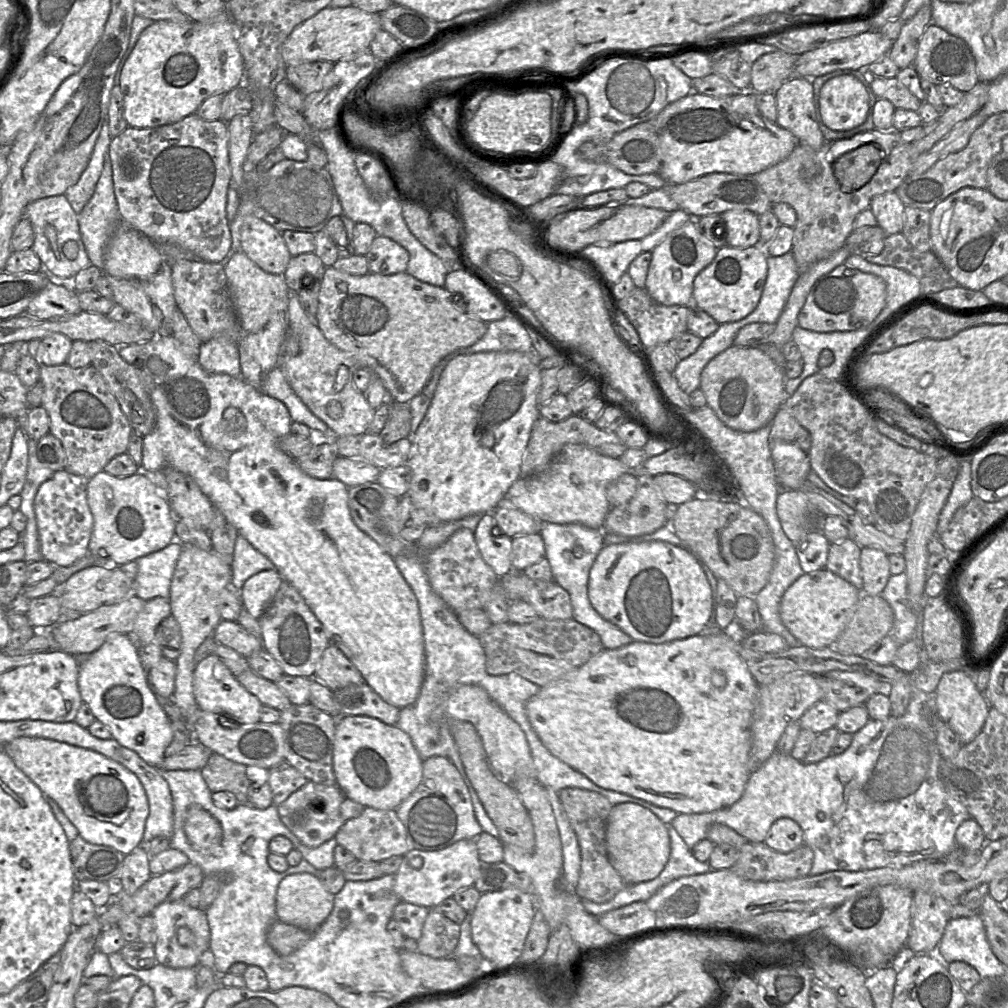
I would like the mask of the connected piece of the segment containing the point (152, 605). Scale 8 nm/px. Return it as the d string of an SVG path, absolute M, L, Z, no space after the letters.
M155 597L146 601L138 614L133 632L137 636L139 646L155 642L155 633L160 623L171 615L171 605L167 598Z

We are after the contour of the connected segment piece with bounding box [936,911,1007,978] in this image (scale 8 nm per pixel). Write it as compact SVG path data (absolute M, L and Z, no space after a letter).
M979 911L970 917L948 921L936 955L945 964L966 962L978 971L981 978L1000 976L1007 970L991 949Z

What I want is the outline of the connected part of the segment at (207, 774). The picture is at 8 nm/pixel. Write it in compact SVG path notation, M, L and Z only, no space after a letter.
M211 753L200 772L212 793L226 791L232 793L239 804L247 804L248 789L252 782L246 775L246 767L217 753Z

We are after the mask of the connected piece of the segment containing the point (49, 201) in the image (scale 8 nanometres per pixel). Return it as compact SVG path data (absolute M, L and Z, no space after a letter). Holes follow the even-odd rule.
M105 154L103 169L95 190L79 214L73 210L64 195L56 195L29 203L22 217L31 222L34 231L31 249L40 259L44 271L50 272L58 280L65 282L70 282L80 270L87 268L90 264L104 273L105 248L113 231L121 222L114 193L109 154ZM70 240L76 242L78 246L77 257L73 260L68 259L62 252L63 245Z

